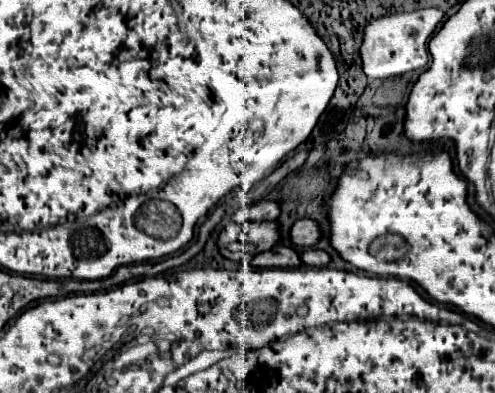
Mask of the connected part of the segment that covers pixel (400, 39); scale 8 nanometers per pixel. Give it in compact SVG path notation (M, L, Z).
M420 9L412 13L396 13L374 19L364 29L364 41L360 47L362 69L368 81L388 79L396 75L404 75L408 71L420 69L428 63L428 41L434 35L438 23L444 19L444 11L440 9Z

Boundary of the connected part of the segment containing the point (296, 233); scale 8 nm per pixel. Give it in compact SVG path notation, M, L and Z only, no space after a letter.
M300 219L290 229L290 241L296 247L312 247L320 239L320 227L312 219Z

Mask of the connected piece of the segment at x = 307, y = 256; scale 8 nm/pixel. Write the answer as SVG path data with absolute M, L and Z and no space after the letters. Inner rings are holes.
M304 249L304 251L300 253L300 259L302 259L302 263L308 265L308 267L326 267L326 265L330 263L328 253L318 251L318 249Z

